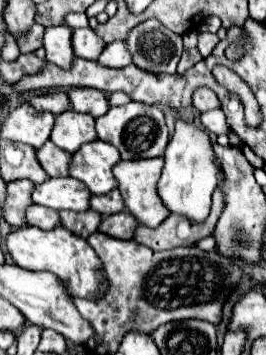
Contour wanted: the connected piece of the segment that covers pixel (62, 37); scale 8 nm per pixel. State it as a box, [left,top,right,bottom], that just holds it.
[44,26,74,68]

